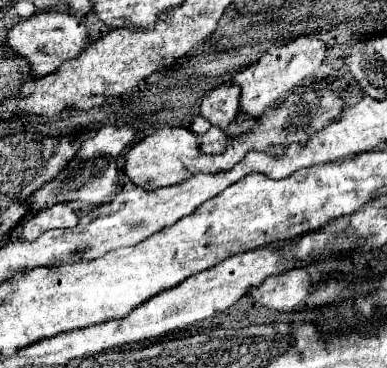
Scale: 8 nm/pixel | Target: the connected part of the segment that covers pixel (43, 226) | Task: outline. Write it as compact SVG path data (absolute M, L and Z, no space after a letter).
M61 203L61 205L53 205L49 209L39 211L37 215L29 217L23 225L23 237L27 241L35 241L41 233L49 231L49 229L65 229L65 227L75 227L79 221L79 217L75 215L75 211Z

